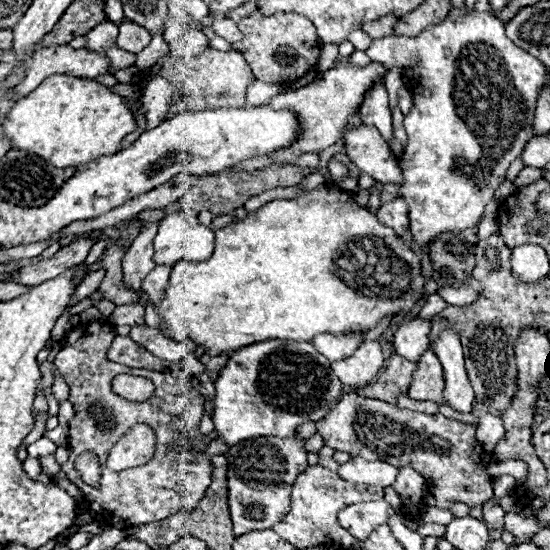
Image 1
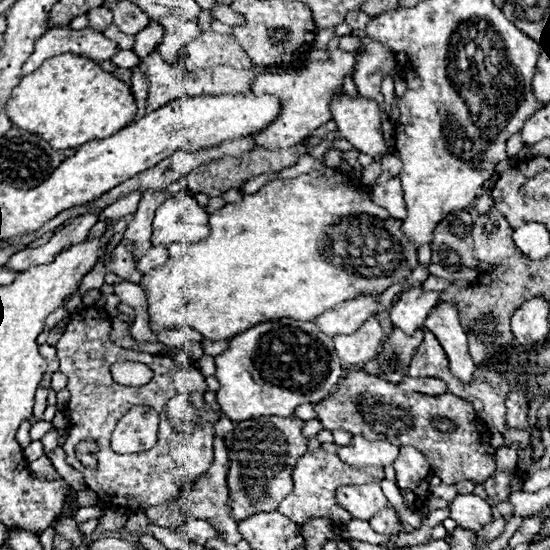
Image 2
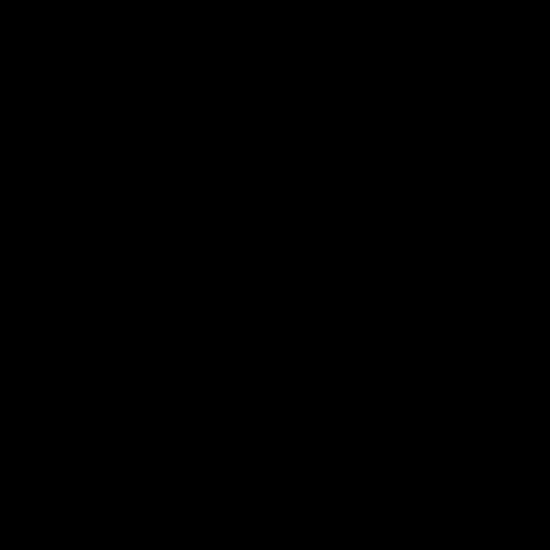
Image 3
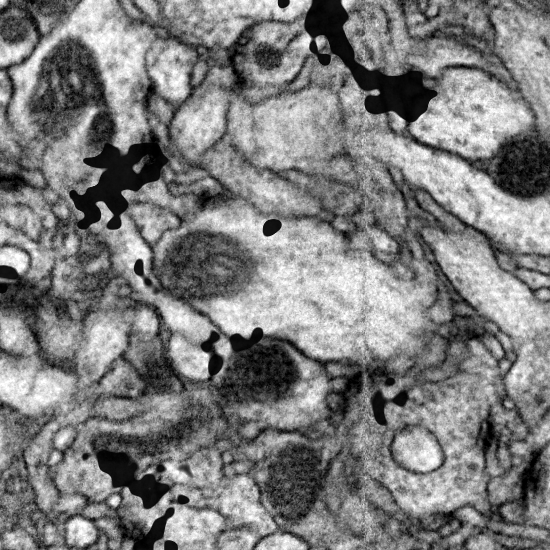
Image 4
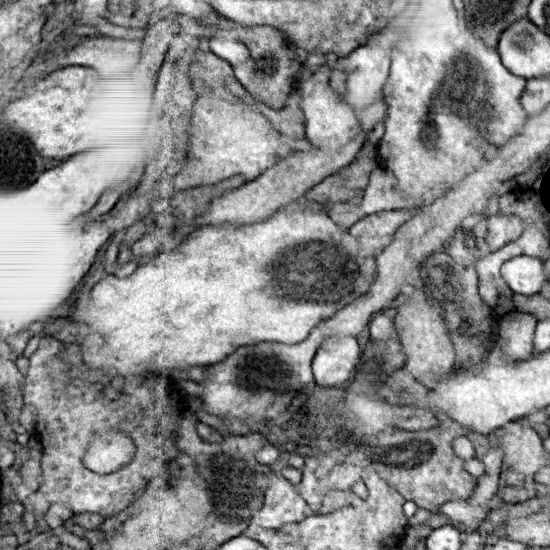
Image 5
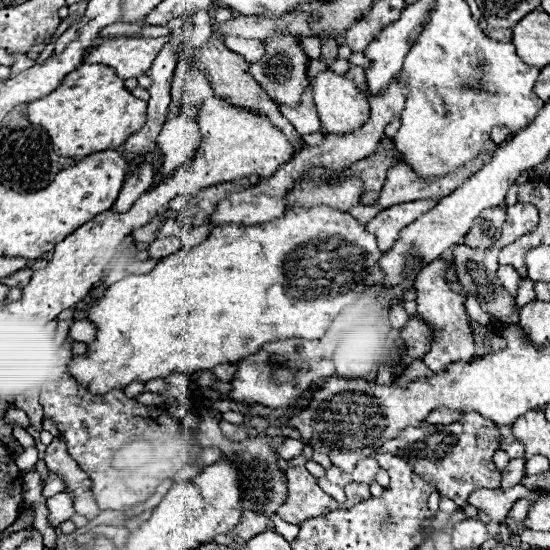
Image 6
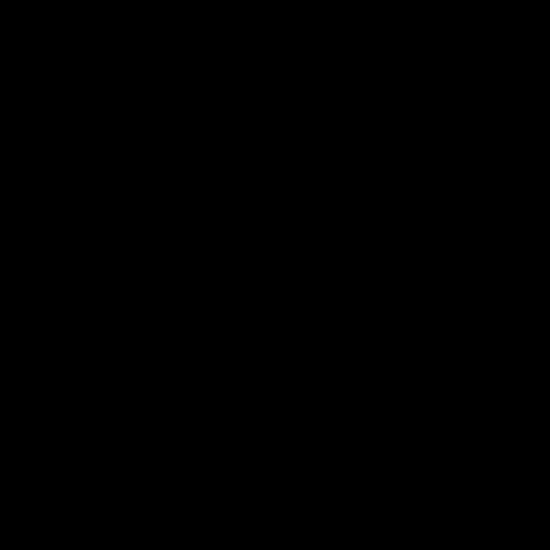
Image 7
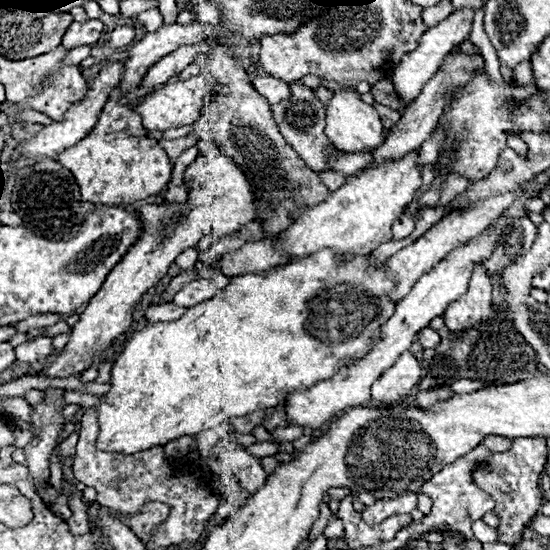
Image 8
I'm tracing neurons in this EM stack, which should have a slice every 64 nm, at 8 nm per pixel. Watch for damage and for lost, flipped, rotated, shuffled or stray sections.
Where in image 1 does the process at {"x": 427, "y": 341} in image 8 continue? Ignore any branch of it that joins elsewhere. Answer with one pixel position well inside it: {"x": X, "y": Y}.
{"x": 413, "y": 337}

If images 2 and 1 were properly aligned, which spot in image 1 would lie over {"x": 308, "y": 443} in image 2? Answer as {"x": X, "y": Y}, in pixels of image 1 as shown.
{"x": 306, "y": 463}

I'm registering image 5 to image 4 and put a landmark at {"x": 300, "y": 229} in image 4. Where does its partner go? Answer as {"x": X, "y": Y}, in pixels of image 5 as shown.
{"x": 230, "y": 233}

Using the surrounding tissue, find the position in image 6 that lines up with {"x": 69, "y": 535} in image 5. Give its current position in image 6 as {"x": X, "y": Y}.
{"x": 95, "y": 535}

